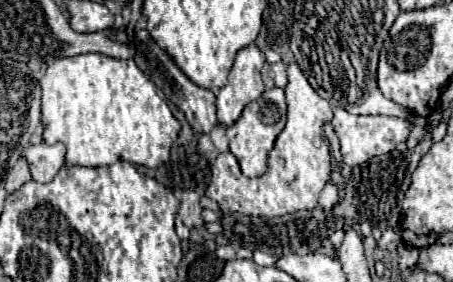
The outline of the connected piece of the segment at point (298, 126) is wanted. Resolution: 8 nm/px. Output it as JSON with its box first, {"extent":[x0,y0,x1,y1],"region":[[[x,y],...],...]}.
{"extent":[205,60,333,218],"region":[[[295,60],[287,66],[287,78],[287,124],[277,136],[275,148],[269,152],[269,170],[257,180],[247,178],[241,174],[239,164],[231,152],[219,154],[211,168],[211,182],[205,190],[205,196],[215,200],[221,206],[223,214],[239,212],[243,216],[273,218],[317,208],[319,194],[331,174],[331,154],[329,142],[323,134],[323,124],[333,120],[333,108],[311,88]]]}

